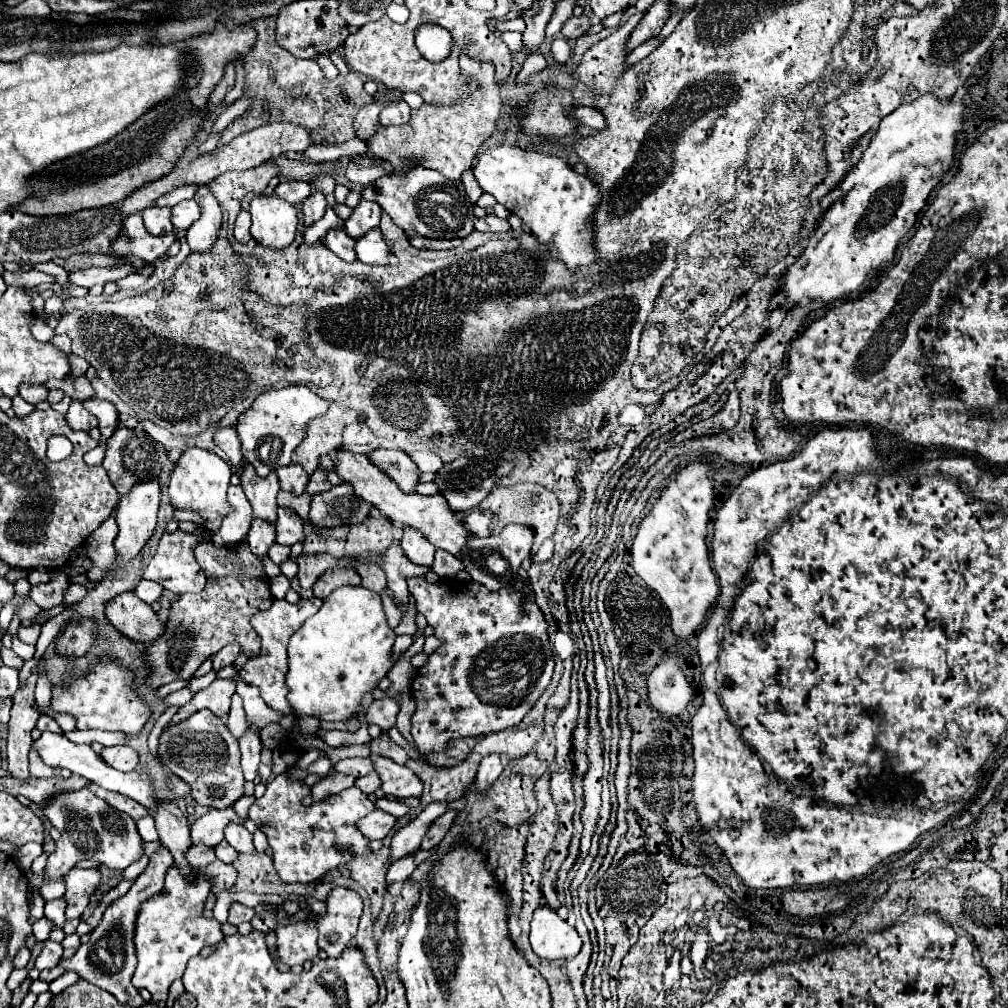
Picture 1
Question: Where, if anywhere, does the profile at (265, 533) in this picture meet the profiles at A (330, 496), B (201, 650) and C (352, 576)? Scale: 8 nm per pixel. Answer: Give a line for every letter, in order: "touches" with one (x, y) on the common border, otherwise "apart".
A: apart
B: touches (251, 549)
C: apart

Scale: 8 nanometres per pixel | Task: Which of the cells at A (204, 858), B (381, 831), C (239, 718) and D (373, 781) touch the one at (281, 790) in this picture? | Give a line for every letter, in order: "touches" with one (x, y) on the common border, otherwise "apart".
A: apart
B: touches (359, 829)
C: apart
D: touches (361, 790)

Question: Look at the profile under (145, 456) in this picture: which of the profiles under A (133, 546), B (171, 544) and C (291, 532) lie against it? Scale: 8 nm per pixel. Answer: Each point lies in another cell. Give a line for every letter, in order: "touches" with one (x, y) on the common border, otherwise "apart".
A: touches (141, 481)
B: apart
C: apart

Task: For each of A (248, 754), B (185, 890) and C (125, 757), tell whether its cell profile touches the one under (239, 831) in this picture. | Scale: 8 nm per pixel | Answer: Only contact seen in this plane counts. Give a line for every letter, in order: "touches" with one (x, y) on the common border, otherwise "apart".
A: apart
B: apart
C: apart

